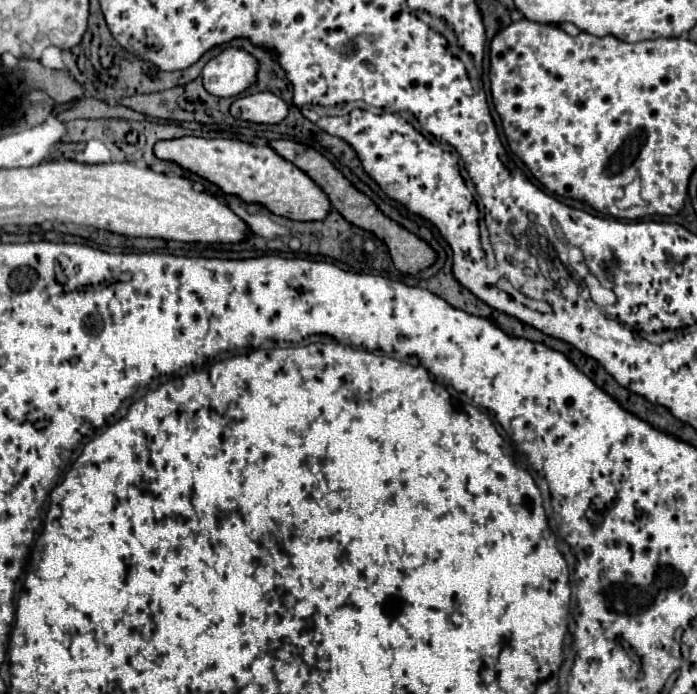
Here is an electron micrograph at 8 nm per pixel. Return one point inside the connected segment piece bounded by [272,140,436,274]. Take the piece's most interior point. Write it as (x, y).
(410, 253)

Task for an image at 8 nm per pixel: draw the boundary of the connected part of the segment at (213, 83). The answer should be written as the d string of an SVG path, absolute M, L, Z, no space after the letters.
M226 48L202 70L204 88L218 98L234 98L256 84L258 60L242 48Z

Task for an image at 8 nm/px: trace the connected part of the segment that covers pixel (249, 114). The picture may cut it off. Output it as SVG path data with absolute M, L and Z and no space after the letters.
M260 92L246 98L238 98L230 108L232 116L260 124L278 124L286 118L288 110L290 104L286 104L282 98L274 96L272 92Z

